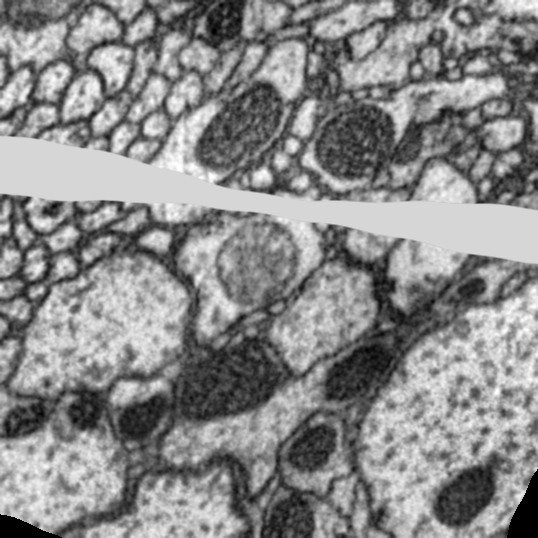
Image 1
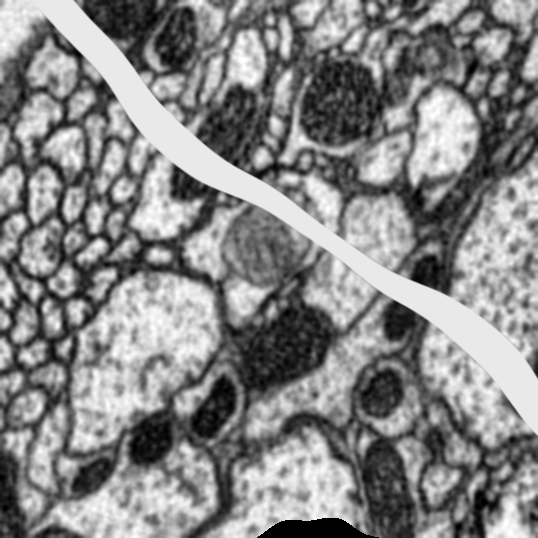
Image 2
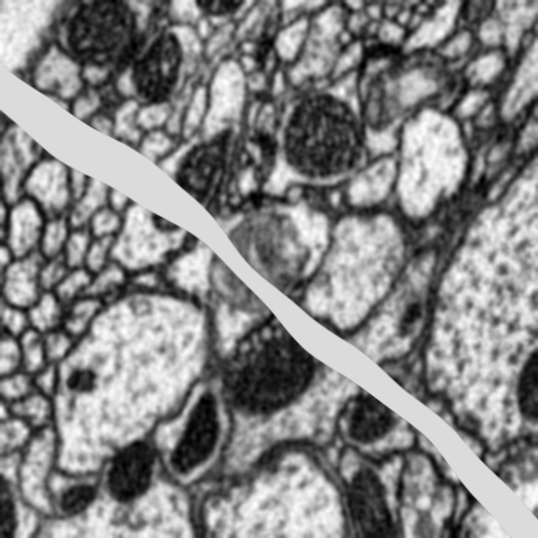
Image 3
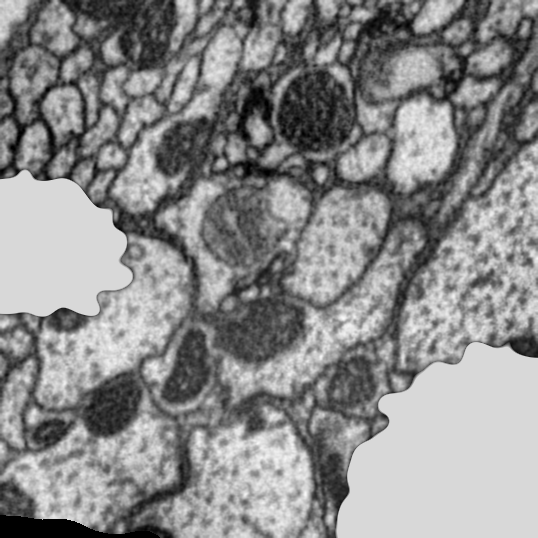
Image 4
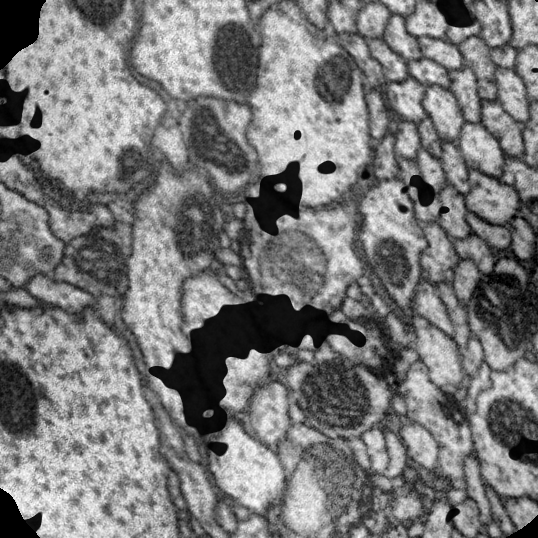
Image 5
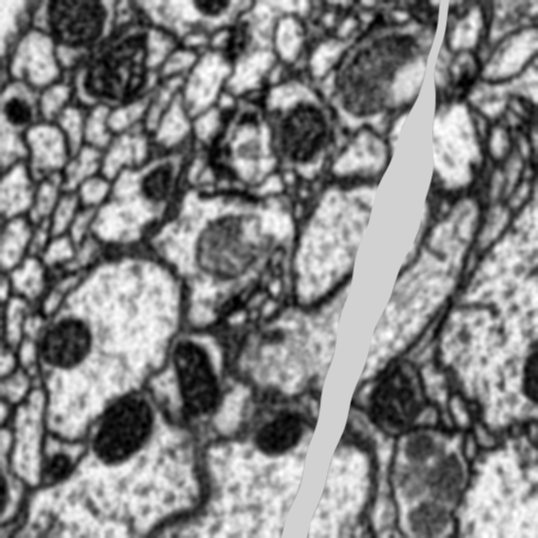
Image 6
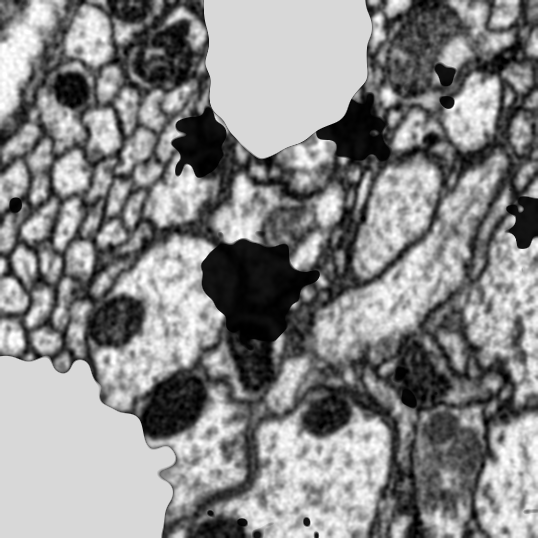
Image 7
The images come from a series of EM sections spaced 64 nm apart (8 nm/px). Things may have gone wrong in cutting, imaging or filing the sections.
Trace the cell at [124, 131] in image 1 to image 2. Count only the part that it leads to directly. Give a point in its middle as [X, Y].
[98, 209]

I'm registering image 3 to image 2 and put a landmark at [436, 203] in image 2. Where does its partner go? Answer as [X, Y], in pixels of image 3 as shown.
[421, 232]

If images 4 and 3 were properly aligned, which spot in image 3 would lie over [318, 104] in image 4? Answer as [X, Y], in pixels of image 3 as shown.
[324, 129]

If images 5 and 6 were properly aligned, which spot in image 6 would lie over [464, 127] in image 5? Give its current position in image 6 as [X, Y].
[11, 216]

